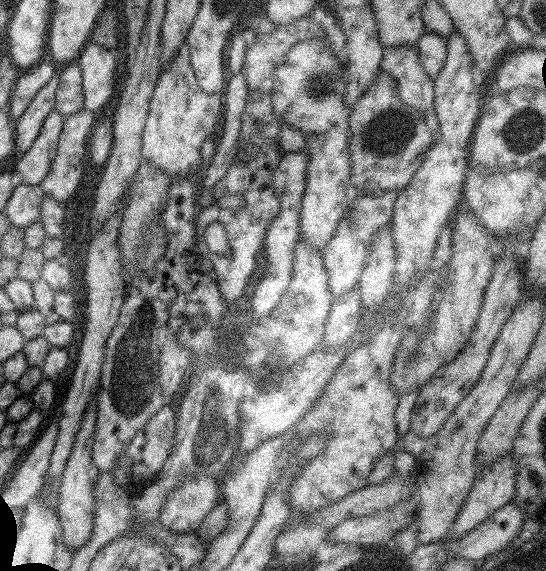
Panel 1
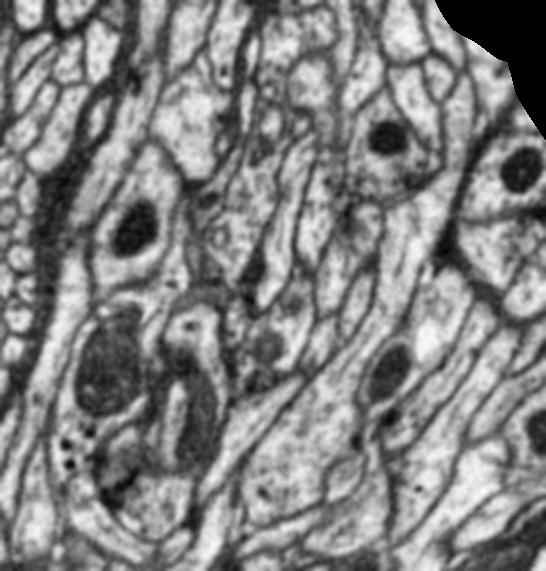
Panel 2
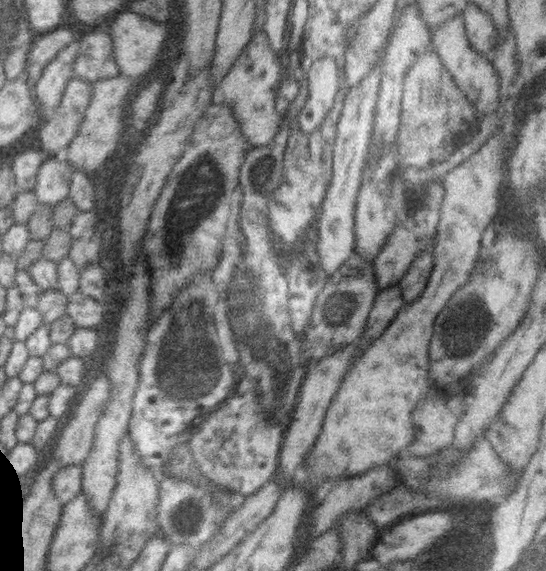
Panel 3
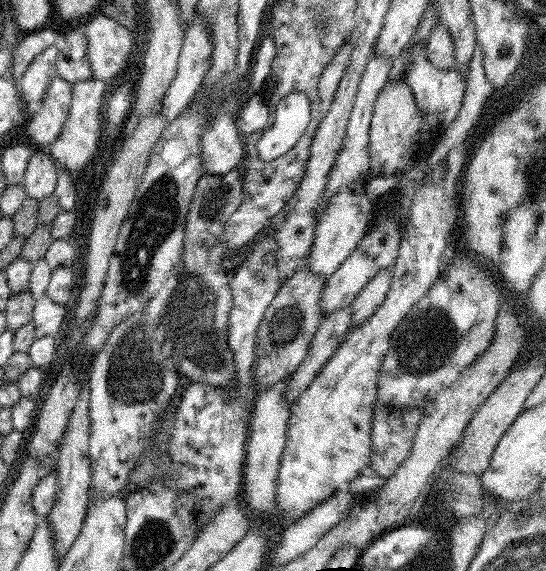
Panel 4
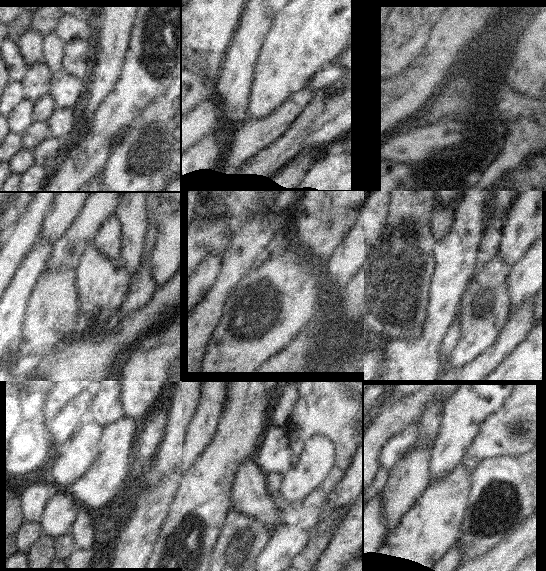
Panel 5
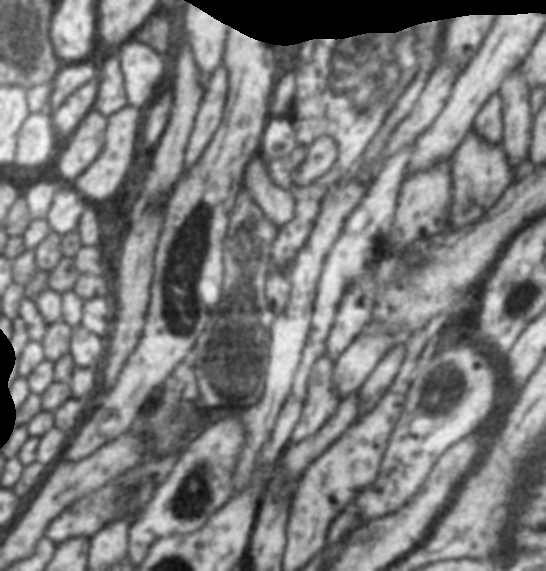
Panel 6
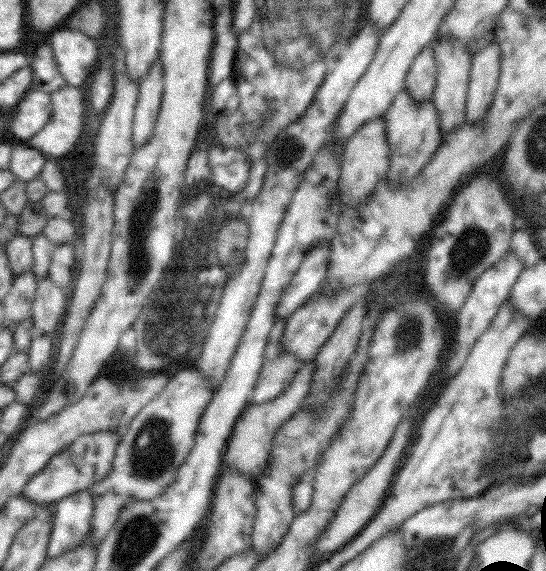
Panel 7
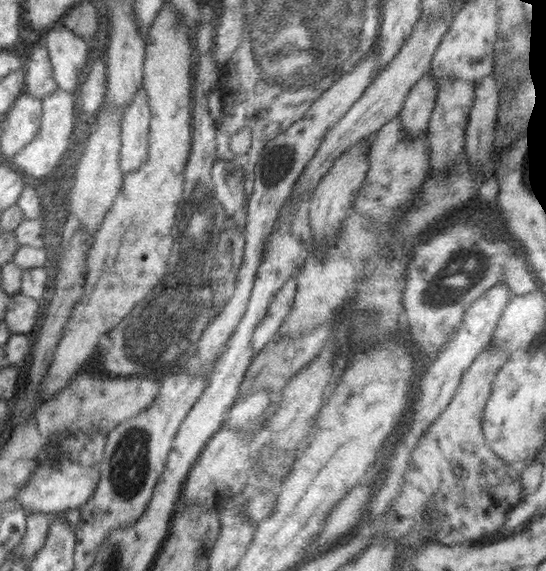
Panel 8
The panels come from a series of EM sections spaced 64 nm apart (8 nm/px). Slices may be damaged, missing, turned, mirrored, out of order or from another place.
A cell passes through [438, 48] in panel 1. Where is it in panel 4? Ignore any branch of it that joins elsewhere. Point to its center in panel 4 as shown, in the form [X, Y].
[440, 47]

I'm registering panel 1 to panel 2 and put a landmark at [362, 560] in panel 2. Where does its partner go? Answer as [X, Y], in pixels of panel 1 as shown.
[402, 549]

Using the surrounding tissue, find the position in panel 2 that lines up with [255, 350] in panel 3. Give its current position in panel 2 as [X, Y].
[176, 369]

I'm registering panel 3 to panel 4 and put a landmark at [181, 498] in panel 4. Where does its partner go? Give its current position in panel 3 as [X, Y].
[216, 478]

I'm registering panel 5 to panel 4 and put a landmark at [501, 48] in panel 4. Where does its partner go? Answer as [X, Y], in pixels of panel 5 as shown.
[173, 241]

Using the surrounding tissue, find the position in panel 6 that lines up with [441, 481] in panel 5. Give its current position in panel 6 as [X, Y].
[108, 559]

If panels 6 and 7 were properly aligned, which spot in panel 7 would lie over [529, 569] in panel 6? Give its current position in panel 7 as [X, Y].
[493, 502]

